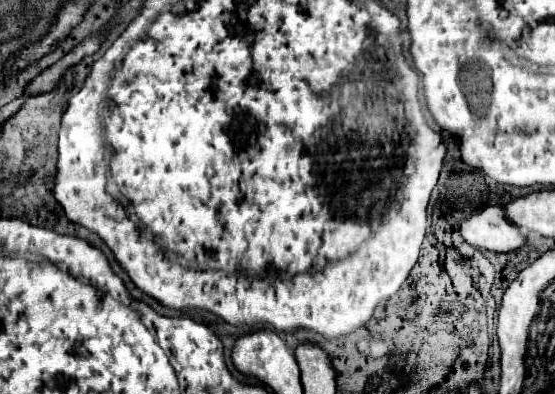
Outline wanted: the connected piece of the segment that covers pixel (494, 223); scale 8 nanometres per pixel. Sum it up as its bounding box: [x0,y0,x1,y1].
[461,205,527,253]

